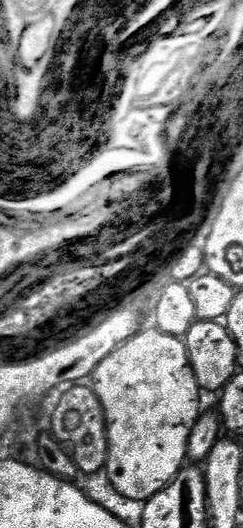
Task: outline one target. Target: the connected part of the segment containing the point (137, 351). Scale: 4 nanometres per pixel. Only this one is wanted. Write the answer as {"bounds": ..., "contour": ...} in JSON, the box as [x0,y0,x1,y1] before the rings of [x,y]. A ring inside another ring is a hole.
{"bounds":[91,326,203,500],"contour":[[[156,326],[136,332],[115,354],[99,362],[91,387],[107,418],[109,453],[104,475],[108,484],[127,498],[150,500],[186,467],[187,438],[203,411],[203,393],[195,382],[184,339],[163,334]]]}

